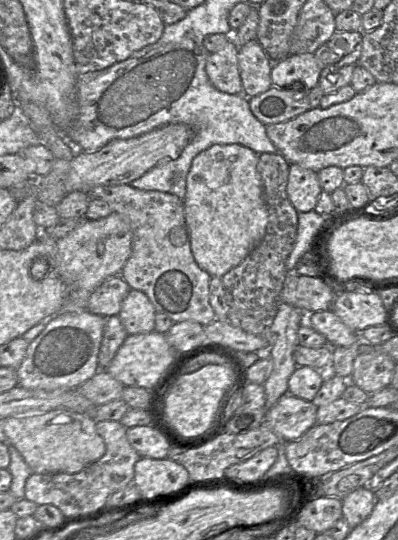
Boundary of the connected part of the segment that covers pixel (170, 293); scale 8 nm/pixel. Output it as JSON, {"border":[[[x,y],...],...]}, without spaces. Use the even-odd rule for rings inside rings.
{"border":[[[100,185],[86,191],[91,197],[108,203],[112,212],[126,219],[132,232],[132,252],[121,271],[121,277],[131,289],[144,292],[156,313],[166,314],[173,322],[195,321],[206,326],[216,319],[210,305],[210,280],[208,272],[199,267],[190,247],[189,231],[184,214],[184,202],[176,195],[161,191],[143,191],[127,185]]]}

